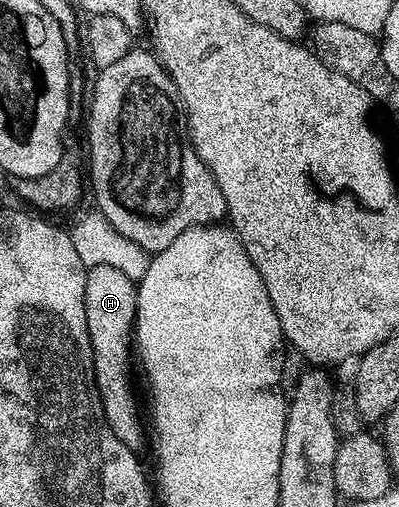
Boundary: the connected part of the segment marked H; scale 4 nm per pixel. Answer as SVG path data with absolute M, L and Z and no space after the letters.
M110 265L91 267L86 273L84 305L90 349L94 352L94 380L98 386L98 396L102 399L104 417L119 441L134 445L142 423L144 427L143 416L142 419L138 416L134 383L130 380L134 318L138 308L138 288L135 280L120 273L118 269L112 269Z

